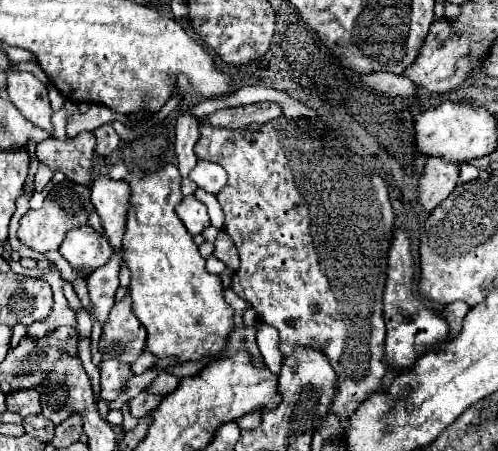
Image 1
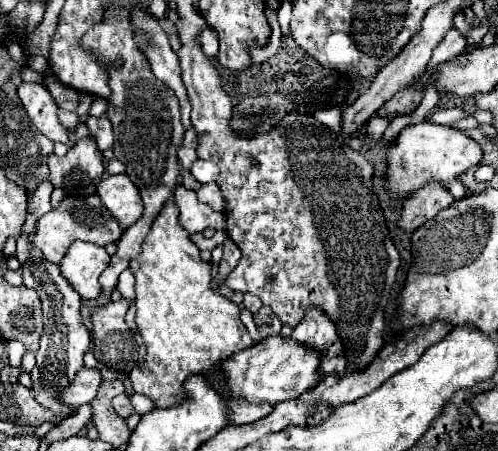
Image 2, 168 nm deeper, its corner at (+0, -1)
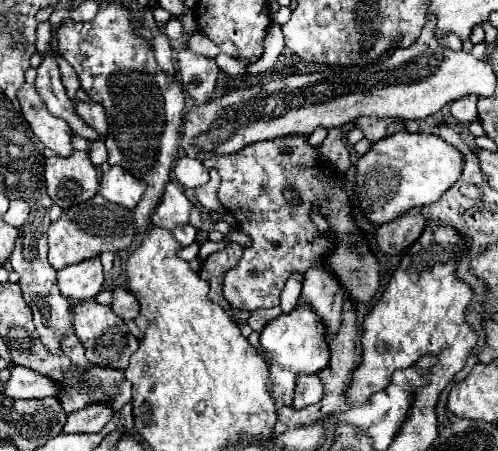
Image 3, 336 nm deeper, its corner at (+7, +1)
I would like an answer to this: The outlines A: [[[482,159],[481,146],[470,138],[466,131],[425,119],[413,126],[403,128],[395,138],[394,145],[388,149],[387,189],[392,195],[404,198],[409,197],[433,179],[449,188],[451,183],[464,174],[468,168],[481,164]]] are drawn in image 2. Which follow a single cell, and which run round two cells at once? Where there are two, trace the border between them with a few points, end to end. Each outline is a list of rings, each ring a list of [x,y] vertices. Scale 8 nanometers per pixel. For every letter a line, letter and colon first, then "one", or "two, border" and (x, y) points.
A: one

